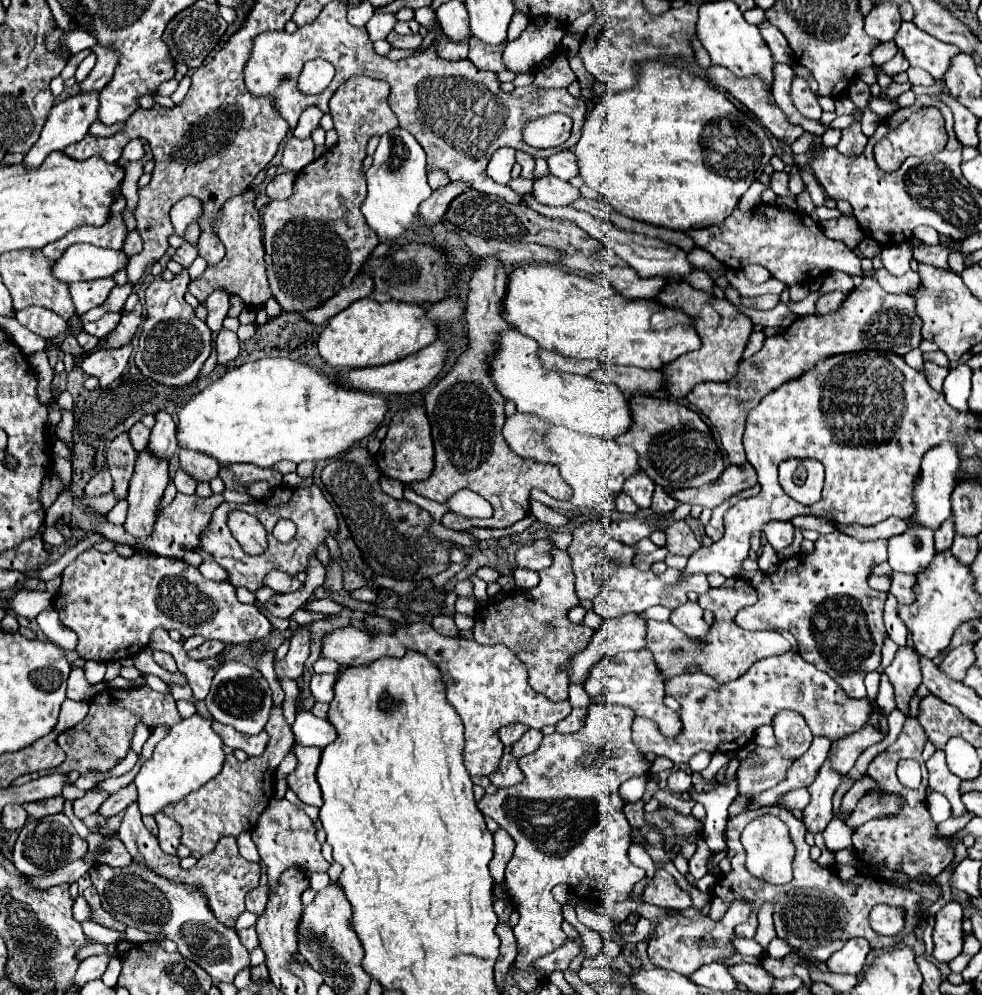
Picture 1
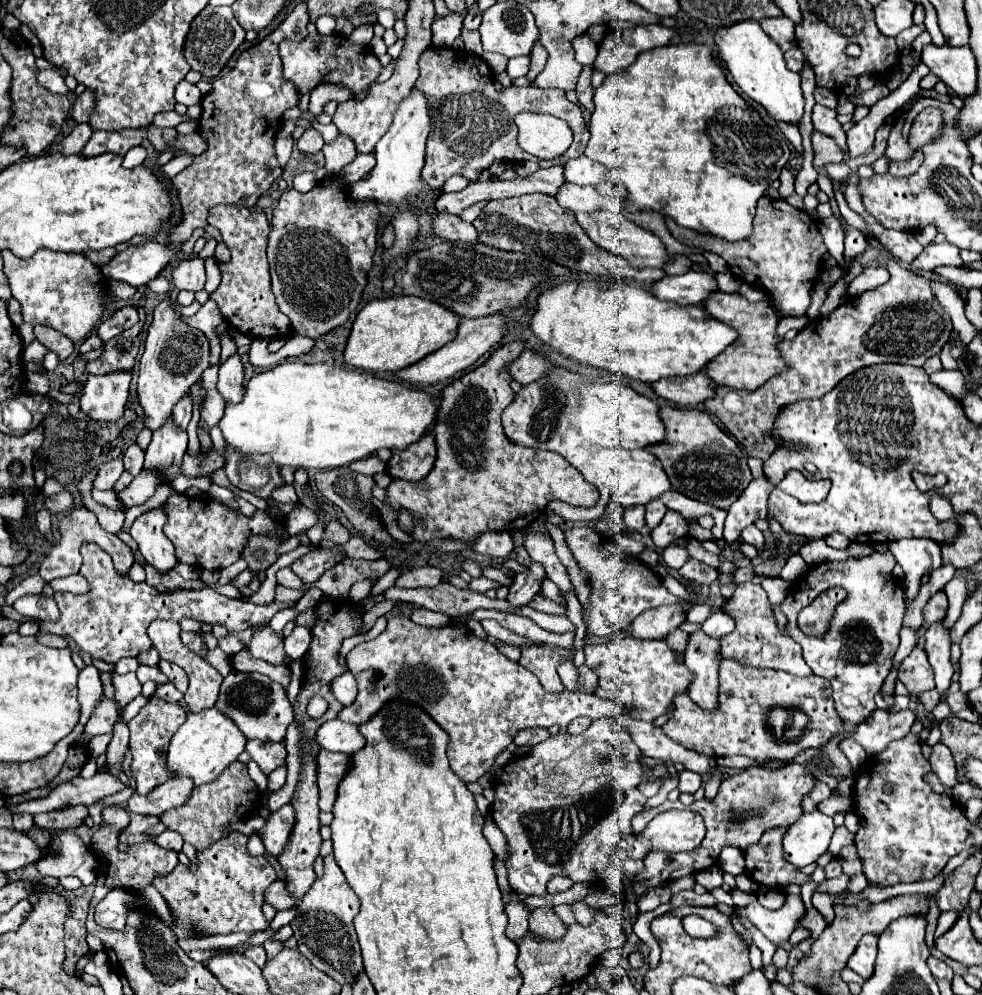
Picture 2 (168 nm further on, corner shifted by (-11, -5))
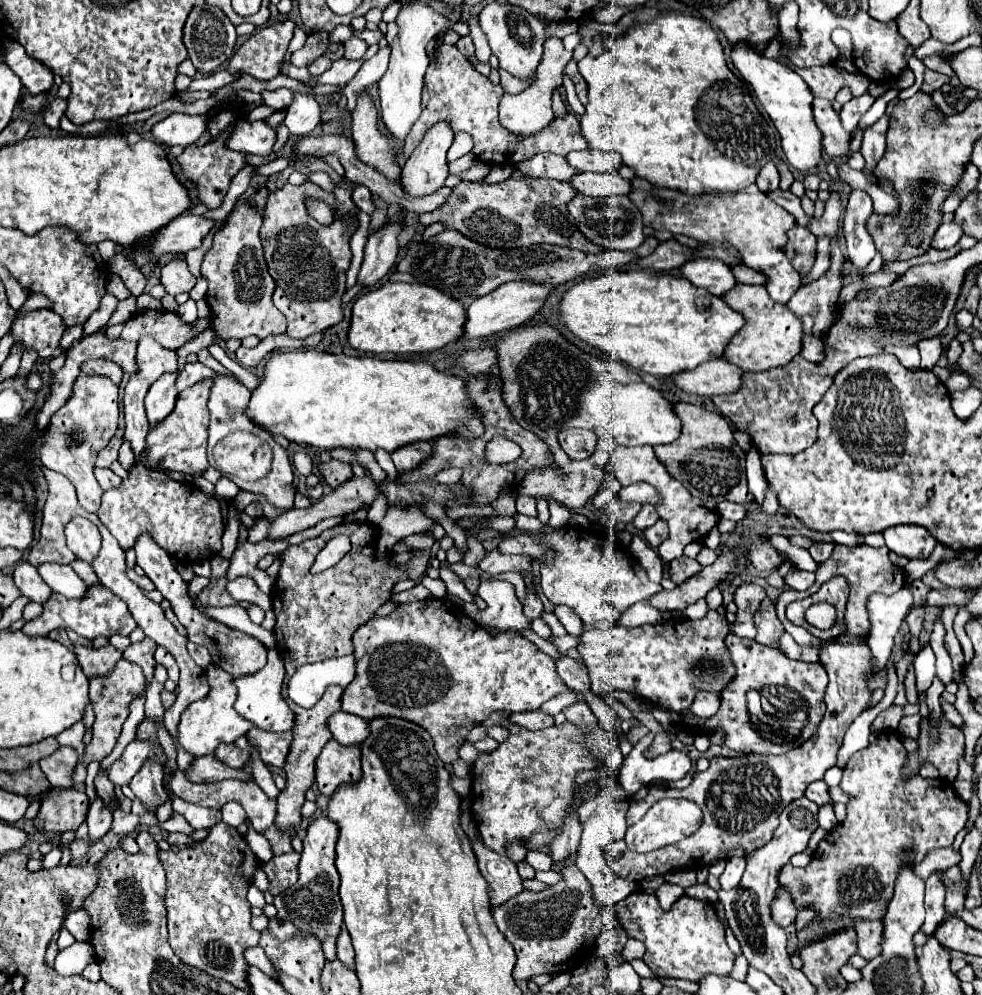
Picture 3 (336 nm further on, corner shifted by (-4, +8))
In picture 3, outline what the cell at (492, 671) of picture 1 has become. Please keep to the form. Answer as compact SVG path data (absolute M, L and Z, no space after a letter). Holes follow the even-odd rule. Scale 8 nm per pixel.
M448 599L402 603L394 615L374 617L358 627L352 643L356 677L344 689L342 709L346 713L360 715L366 721L392 715L422 725L432 735L436 751L444 763L458 759L458 749L466 743L466 735L476 725L482 725L492 713L536 711L548 699L570 691L560 679L554 659L546 653L540 653L534 643L516 633L500 633L498 637L492 637L486 629L478 627L460 605Z

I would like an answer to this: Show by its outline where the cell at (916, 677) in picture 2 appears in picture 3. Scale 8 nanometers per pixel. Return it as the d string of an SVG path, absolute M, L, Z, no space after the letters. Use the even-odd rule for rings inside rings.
M912 609L906 617L906 623L910 627L910 637L918 637L922 631L922 621L924 621L924 609Z

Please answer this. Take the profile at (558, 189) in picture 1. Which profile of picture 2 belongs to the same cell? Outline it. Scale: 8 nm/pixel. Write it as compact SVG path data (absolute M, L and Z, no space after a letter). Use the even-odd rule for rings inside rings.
M563 184L557 194L557 202L571 212L595 212L603 206L603 196L595 190L595 186L577 186Z

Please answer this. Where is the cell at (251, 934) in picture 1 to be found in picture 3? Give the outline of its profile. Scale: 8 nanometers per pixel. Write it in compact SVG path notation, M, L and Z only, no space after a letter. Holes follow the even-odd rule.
M260 945L250 947L250 949L244 953L244 957L246 957L246 961L248 961L250 965L256 965L260 971L264 971L264 973L266 973L266 975L270 975L272 979L276 979L276 971L274 971L272 963L268 961L268 957L264 955L264 951L262 951L262 947L260 947Z

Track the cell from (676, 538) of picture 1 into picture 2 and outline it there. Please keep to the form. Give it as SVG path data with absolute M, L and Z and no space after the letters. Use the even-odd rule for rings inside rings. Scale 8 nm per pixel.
M691 558L681 570L679 570L679 578L681 580L687 580L691 584L697 584L697 586L709 586L715 578L719 576L717 570L713 570L711 566Z

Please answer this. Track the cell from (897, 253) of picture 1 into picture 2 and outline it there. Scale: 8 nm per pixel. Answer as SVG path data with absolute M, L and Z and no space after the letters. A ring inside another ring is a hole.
M943 242L943 244L931 244L927 246L913 262L911 268L917 272L931 272L937 266L961 266L963 260L959 256L959 248Z

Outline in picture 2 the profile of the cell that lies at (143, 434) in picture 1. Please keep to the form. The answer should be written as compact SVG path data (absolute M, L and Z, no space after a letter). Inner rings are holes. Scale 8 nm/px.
M131 444L123 456L123 462L125 462L125 470L131 474L131 476L137 476L143 468L143 458L145 454L141 452L141 448L137 444Z

